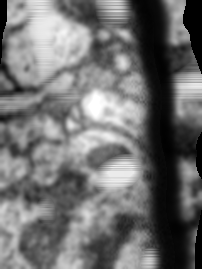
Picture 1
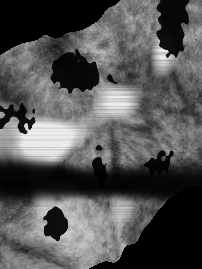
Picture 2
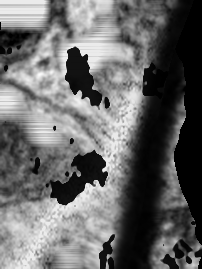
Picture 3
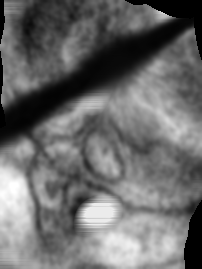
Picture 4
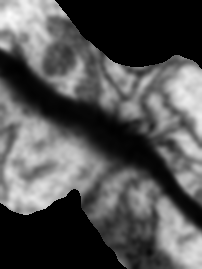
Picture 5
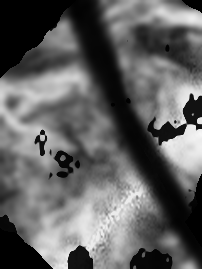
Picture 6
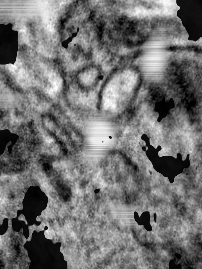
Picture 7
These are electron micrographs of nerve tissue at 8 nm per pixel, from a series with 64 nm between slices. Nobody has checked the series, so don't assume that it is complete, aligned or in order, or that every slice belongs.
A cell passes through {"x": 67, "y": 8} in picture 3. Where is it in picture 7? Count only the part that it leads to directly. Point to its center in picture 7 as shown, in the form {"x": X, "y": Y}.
{"x": 49, "y": 3}

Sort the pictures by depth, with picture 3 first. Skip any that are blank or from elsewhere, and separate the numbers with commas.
3, 7, 4, 2, 1, 6, 5

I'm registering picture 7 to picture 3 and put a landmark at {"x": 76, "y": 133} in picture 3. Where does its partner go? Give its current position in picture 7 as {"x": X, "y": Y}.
{"x": 41, "y": 120}

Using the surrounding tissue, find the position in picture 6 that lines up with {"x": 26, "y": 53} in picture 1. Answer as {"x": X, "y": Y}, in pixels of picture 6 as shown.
{"x": 200, "y": 135}

